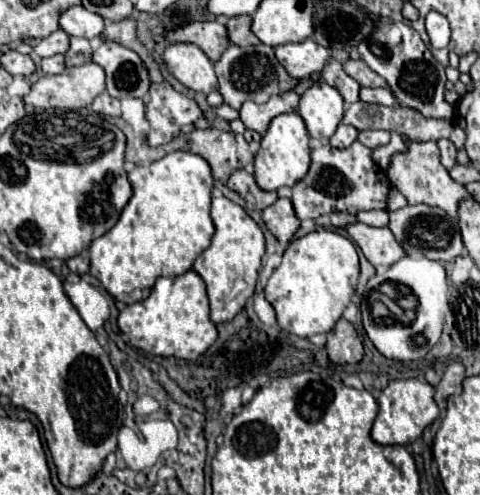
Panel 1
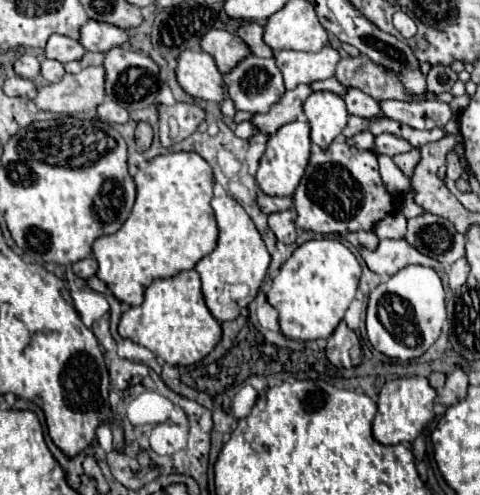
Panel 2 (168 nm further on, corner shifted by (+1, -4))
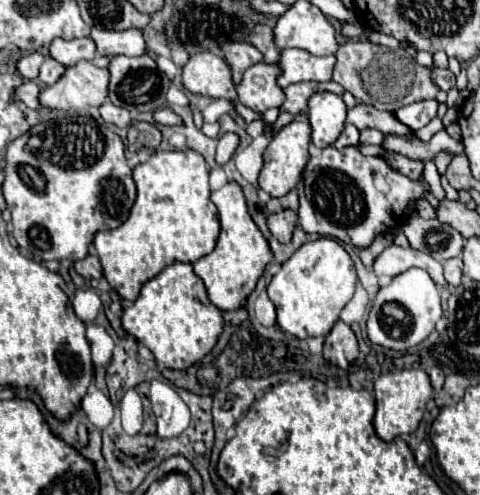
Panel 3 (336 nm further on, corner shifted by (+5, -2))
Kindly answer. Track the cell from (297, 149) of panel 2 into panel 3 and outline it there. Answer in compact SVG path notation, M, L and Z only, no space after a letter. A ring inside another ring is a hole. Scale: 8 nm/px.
M292 121L282 127L270 141L264 151L264 167L260 173L260 189L272 197L282 197L296 187L302 177L302 171L308 163L308 147L310 147L310 123L308 121Z

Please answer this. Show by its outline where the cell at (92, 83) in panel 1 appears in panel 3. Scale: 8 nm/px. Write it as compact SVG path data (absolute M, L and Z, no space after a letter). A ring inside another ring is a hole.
M80 61L68 67L58 83L42 89L40 105L60 111L100 107L108 97L108 79L108 69L100 69L90 61Z

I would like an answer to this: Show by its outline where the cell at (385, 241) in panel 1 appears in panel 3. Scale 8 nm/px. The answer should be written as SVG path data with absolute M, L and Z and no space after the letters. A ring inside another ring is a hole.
M390 245L384 249L384 253L374 261L374 273L376 275L400 275L410 267L420 267L428 271L428 275L436 281L438 287L448 287L444 275L442 275L442 265L430 257L428 253L416 251L416 249L402 249L398 245Z

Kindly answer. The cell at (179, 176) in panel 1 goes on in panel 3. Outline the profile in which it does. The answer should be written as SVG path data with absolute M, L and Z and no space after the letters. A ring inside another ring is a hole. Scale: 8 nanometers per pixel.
M186 149L186 151L156 151L152 157L134 169L134 181L138 187L136 203L130 211L128 221L124 221L118 229L102 231L94 237L94 247L102 261L104 279L110 287L126 301L136 301L140 289L146 281L156 277L166 265L176 261L194 263L200 257L208 255L218 239L220 221L214 203L210 201L209 171L206 161L200 153Z

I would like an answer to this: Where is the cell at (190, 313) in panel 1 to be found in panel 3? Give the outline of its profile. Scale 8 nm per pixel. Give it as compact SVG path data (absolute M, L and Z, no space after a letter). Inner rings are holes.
M172 263L160 271L142 287L140 297L124 307L122 315L122 327L144 343L166 369L188 369L202 361L216 345L222 323L220 309L210 303L206 287L190 263Z

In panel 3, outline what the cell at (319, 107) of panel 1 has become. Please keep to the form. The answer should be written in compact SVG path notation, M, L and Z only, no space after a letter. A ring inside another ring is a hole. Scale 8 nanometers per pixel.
M314 93L308 103L308 119L312 125L312 143L316 147L332 145L344 129L346 105L336 93Z

